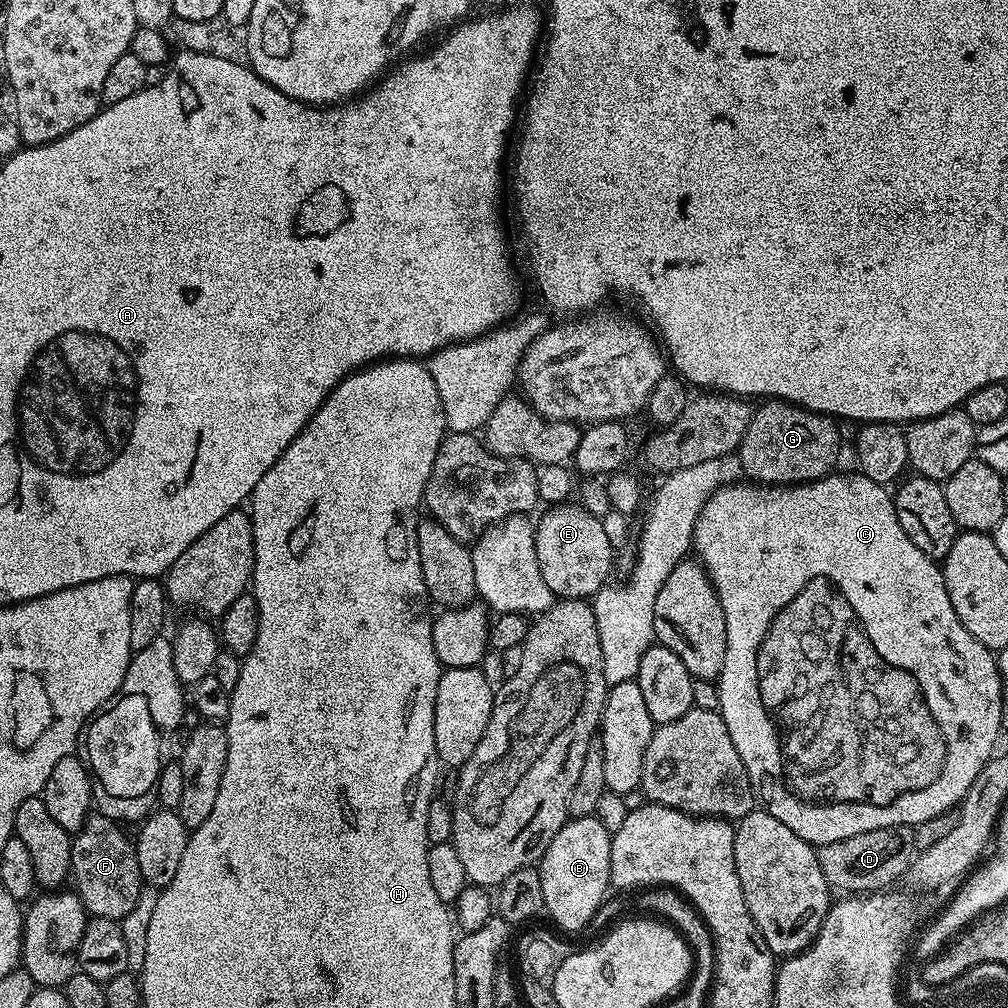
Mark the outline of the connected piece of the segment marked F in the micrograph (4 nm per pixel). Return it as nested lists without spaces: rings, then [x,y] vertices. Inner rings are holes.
[[[100,813],[89,815],[86,823],[75,833],[71,846],[72,878],[75,891],[88,914],[121,921],[133,910],[143,887],[135,847],[124,836],[115,821]]]

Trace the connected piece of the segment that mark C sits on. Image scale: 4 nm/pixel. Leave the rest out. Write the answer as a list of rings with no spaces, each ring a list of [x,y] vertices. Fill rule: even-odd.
[[[829,474],[823,476],[821,480],[809,480],[806,484],[787,486],[761,486],[755,482],[732,484],[729,488],[721,486],[702,506],[693,528],[691,545],[694,549],[695,559],[703,564],[705,572],[708,573],[712,589],[718,594],[722,614],[726,618],[726,662],[722,662],[722,674],[718,681],[720,717],[726,722],[726,730],[730,730],[730,738],[734,738],[734,750],[738,750],[738,758],[742,758],[742,762],[746,766],[748,781],[752,784],[755,799],[759,803],[760,800],[764,803],[761,804],[763,811],[774,814],[774,818],[778,818],[778,822],[790,826],[790,830],[794,830],[794,834],[798,834],[798,838],[802,838],[807,844],[813,846],[838,842],[842,838],[854,838],[854,834],[866,834],[870,830],[889,828],[895,824],[915,826],[943,812],[953,811],[970,790],[974,778],[978,778],[982,766],[986,766],[997,751],[996,739],[999,738],[1000,731],[1002,731],[1002,682],[1000,681],[1000,666],[997,657],[994,655],[993,649],[978,642],[978,638],[974,638],[974,634],[970,634],[970,630],[966,630],[966,626],[962,626],[958,614],[954,614],[954,605],[950,603],[950,594],[946,594],[946,582],[941,565],[937,561],[931,560],[922,550],[918,550],[918,546],[914,546],[914,542],[910,542],[910,538],[906,538],[906,530],[902,530],[902,522],[898,522],[893,493],[885,485],[874,482],[862,474],[855,474],[856,476],[836,475]]]

